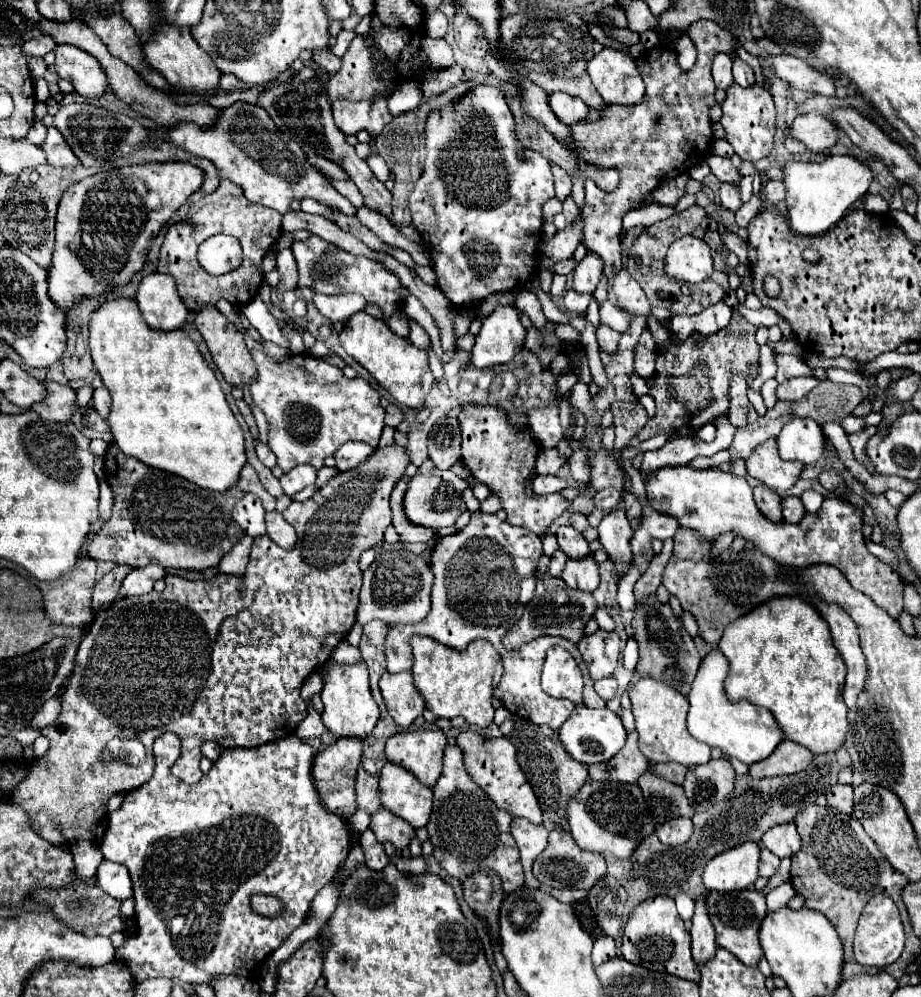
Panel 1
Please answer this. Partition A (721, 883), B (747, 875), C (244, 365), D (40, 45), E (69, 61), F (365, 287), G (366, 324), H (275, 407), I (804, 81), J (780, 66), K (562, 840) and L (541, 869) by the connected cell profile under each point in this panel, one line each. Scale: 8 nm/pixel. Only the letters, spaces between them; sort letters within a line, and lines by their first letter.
A B
C
D
E
F
G
H
I J
K L

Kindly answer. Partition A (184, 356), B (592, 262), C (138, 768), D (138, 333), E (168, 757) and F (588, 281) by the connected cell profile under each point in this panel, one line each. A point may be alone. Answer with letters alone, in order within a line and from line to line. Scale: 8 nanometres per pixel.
A D
B F
C
E

